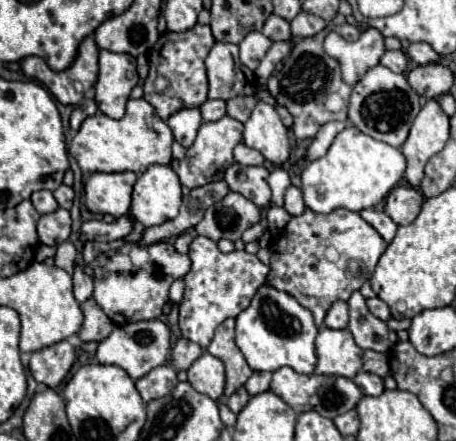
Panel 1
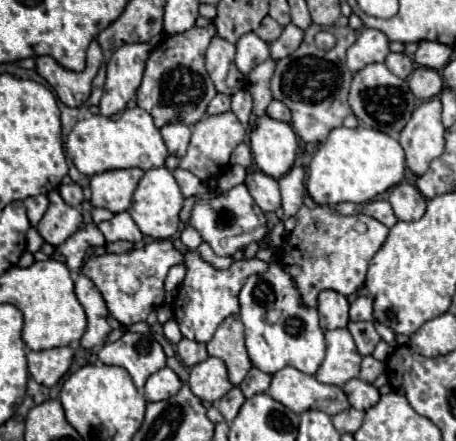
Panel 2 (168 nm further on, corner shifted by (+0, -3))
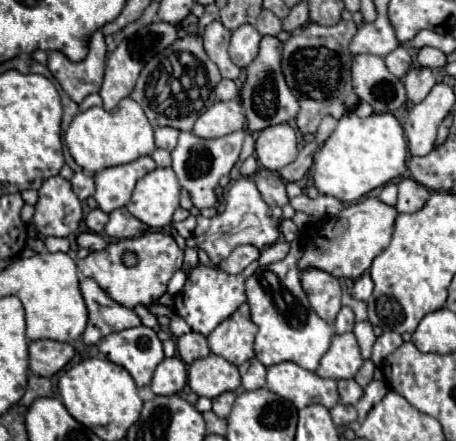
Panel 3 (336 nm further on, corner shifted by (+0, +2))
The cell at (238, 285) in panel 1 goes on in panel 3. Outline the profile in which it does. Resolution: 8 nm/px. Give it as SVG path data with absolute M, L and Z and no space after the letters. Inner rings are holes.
M258 261L250 263L242 273L230 275L230 273L226 273L222 269L216 269L216 267L208 267L204 263L198 263L196 267L190 269L188 279L186 279L182 291L178 291L174 295L174 313L180 315L190 325L192 331L202 333L202 335L208 335L210 331L214 331L224 319L228 319L246 301L244 281L256 269L258 269Z

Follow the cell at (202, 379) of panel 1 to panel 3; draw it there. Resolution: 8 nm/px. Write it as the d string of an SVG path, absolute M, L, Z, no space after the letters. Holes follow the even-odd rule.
M210 353L188 367L188 385L196 395L214 399L224 391L236 391L240 387L240 375L224 357Z

